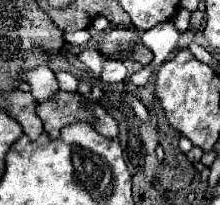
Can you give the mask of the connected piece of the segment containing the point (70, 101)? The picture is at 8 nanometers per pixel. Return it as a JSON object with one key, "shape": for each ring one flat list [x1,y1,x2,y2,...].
{"shape":[[59,91,57,99,49,99,49,103,37,103,37,115,43,121,43,129,49,137,59,137,61,129,73,125,75,121,95,123,95,113,89,105,83,103,79,93]]}

